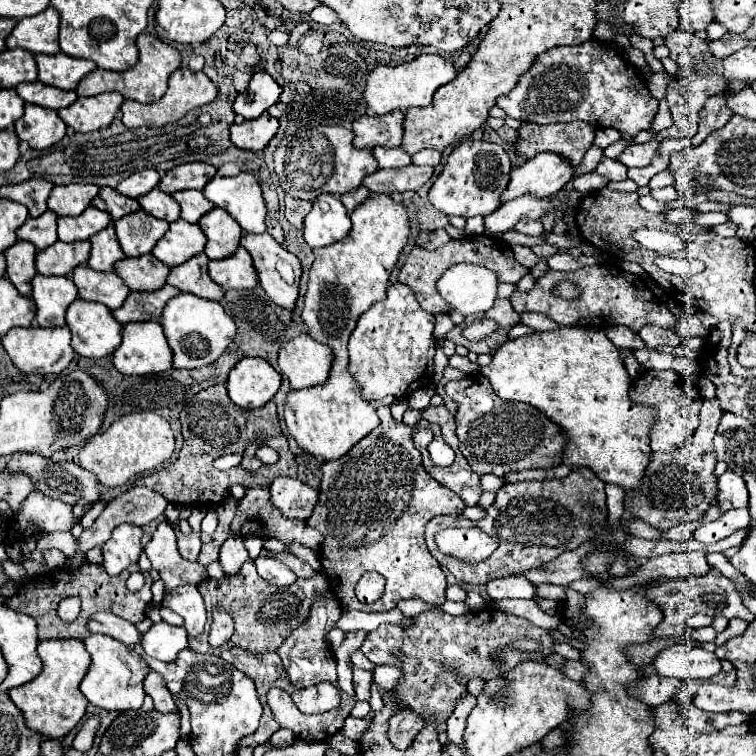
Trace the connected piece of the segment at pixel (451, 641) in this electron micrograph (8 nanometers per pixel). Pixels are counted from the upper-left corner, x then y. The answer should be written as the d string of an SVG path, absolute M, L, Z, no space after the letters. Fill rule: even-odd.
M440 609L424 611L414 617L414 625L410 629L398 629L398 625L380 625L374 633L368 633L362 653L376 665L390 663L390 653L398 651L398 665L404 671L396 685L396 697L402 705L414 711L420 717L432 715L438 723L438 731L446 729L446 719L454 711L456 699L466 693L466 685L470 679L492 679L504 675L514 669L518 663L544 657L546 653L554 653L554 639L548 631L532 625L530 621L498 611L498 609L482 609L470 611L460 617L452 617ZM518 639L534 639L542 645L540 651L518 651L518 649L502 649ZM498 653L498 665L494 665L492 655Z

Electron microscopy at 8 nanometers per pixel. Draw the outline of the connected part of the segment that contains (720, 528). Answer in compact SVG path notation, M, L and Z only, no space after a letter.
M748 509L728 511L728 513L724 513L718 521L700 525L700 527L696 529L696 539L702 541L702 543L716 543L716 541L720 541L720 539L732 535L734 531L746 527L748 523L750 523Z

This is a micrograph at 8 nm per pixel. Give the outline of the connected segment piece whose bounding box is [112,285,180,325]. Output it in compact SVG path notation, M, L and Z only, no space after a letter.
M164 285L158 291L134 291L126 297L122 307L112 311L112 317L126 325L132 321L154 321L160 319L162 309L168 299L176 297L180 291L172 285Z

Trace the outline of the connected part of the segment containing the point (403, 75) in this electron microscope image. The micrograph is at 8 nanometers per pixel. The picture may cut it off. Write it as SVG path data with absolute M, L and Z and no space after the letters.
M420 55L414 61L396 67L378 65L368 75L362 99L366 101L366 107L376 115L386 115L396 109L406 111L410 107L426 107L432 103L432 95L436 93L436 89L450 83L452 77L456 77L454 65L440 55Z

